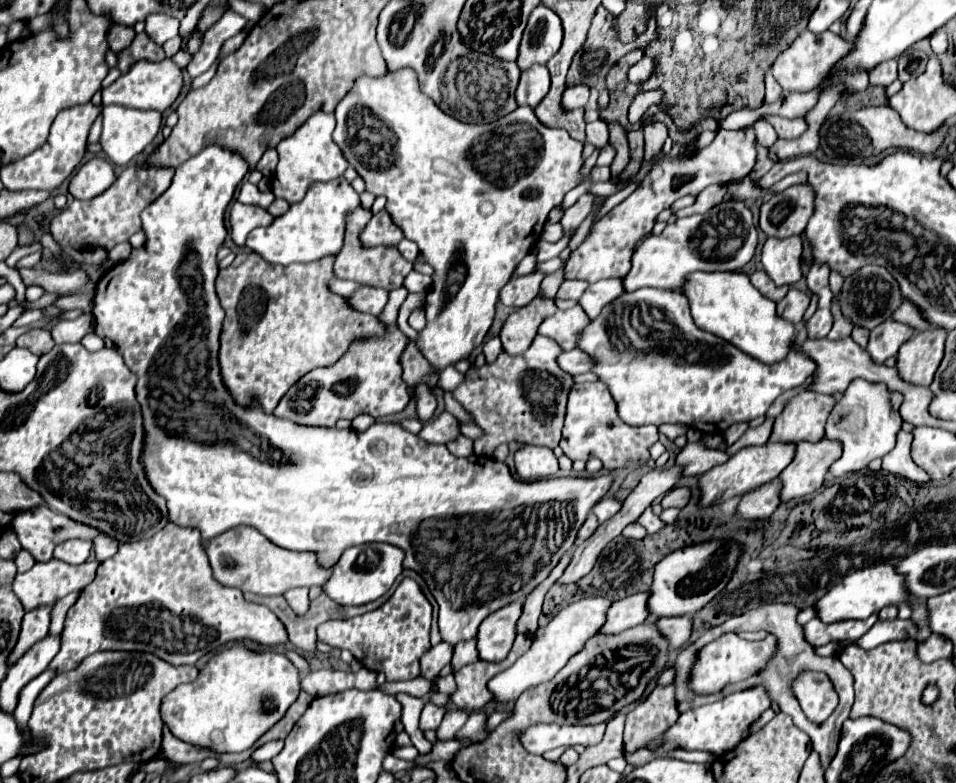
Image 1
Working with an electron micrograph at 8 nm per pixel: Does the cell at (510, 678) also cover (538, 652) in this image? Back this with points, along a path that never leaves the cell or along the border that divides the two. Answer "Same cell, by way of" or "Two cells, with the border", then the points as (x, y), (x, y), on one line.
Same cell, by way of (524, 665)

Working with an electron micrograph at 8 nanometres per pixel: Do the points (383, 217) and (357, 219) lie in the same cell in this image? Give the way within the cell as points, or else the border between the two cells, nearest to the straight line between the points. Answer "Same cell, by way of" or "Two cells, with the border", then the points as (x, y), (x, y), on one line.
Two cells, with the border (372, 214), (371, 220), (367, 223), (367, 226), (361, 231), (361, 234), (359, 235), (360, 244), (362, 245), (362, 248), (397, 248)

